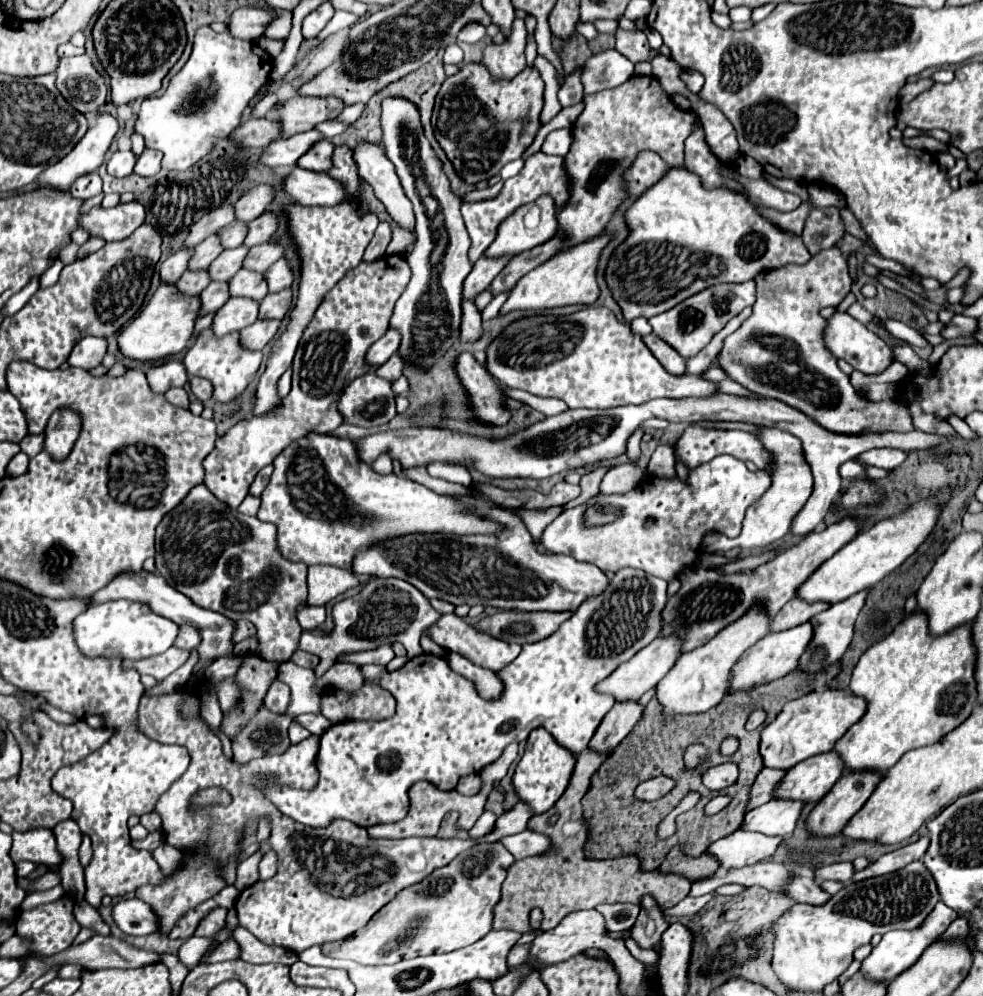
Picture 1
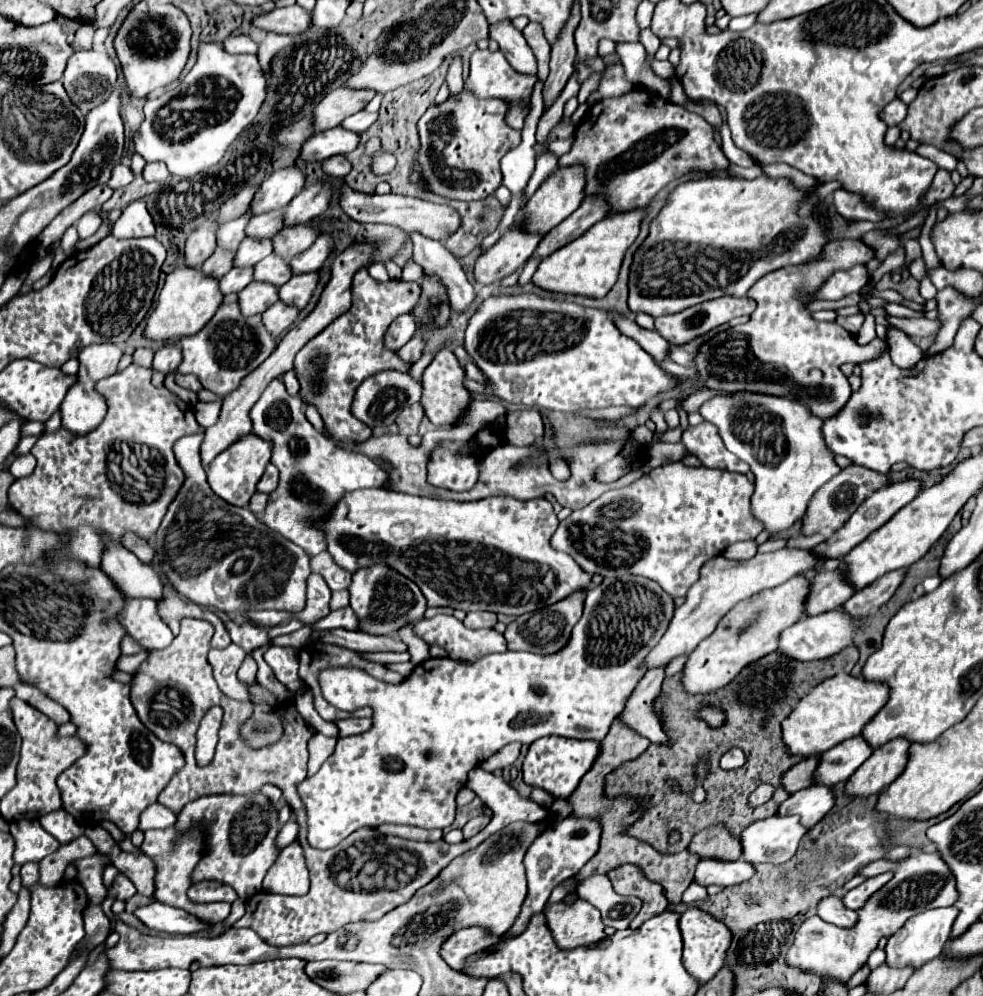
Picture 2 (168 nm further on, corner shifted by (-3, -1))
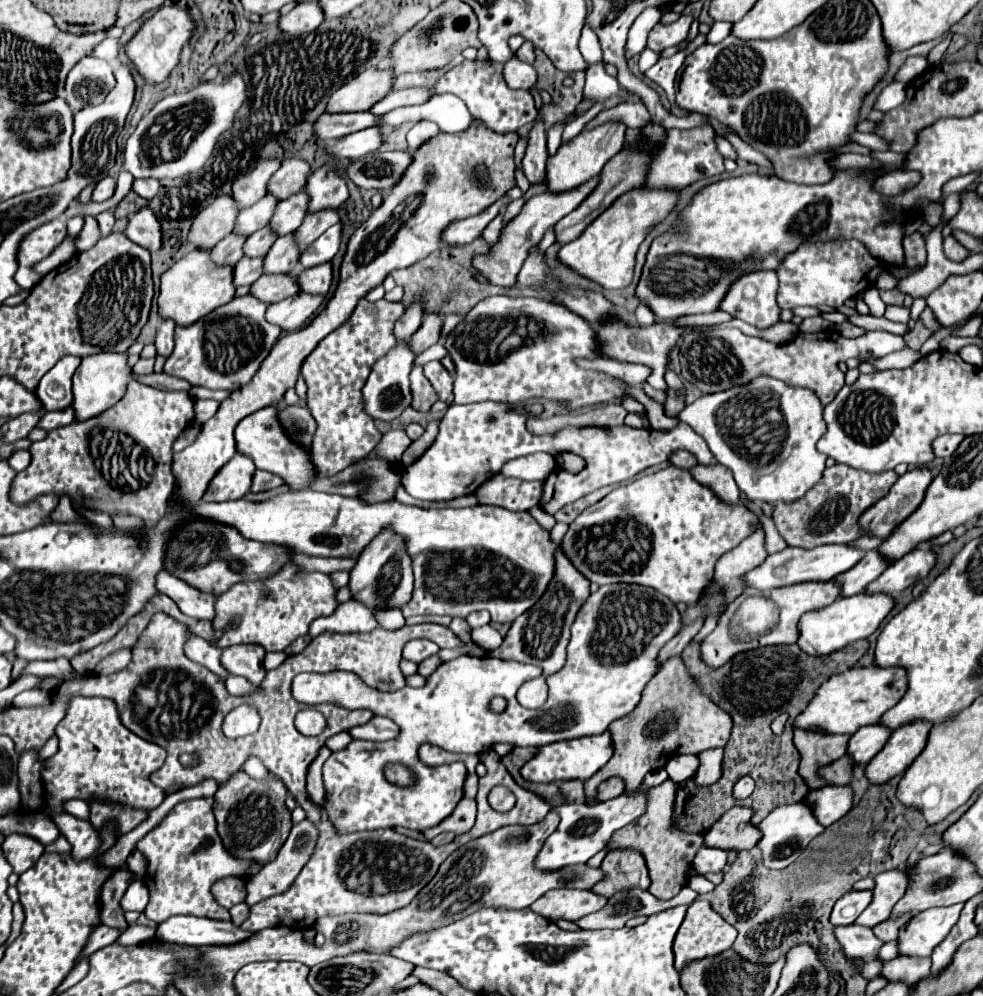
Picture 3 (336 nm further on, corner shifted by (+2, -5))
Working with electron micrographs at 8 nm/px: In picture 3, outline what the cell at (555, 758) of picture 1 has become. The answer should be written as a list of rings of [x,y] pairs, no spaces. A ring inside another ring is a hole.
[[[604,731],[600,735],[590,735],[590,737],[578,737],[572,741],[558,741],[540,747],[540,753],[522,767],[522,775],[524,779],[534,783],[552,783],[552,781],[570,781],[570,779],[586,781],[602,765],[608,763],[612,753],[614,753],[614,745],[610,739],[610,731]]]

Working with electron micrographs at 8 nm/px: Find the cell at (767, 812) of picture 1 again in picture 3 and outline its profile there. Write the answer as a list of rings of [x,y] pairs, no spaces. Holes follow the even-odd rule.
[[[828,785],[818,791],[810,791],[804,801],[812,807],[816,819],[820,819],[818,823],[828,827],[854,807],[854,791],[850,785]]]

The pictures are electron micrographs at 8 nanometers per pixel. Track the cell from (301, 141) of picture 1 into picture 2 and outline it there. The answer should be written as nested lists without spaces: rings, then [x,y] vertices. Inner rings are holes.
[[[333,127],[313,135],[301,145],[301,159],[303,161],[323,161],[333,155],[351,153],[359,143],[359,135],[347,131],[343,127]]]

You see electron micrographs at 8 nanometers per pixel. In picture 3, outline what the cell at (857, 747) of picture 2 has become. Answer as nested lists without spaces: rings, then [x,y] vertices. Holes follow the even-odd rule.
[[[882,723],[860,727],[848,743],[848,755],[856,759],[856,763],[868,763],[886,745],[886,739],[890,735],[892,729],[884,727]]]

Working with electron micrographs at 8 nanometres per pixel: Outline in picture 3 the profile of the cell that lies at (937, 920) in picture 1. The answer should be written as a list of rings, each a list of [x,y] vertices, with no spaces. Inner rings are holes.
[[[948,905],[948,907],[934,907],[928,911],[922,911],[920,915],[914,915],[898,935],[900,941],[900,953],[902,955],[916,955],[916,957],[928,957],[932,955],[934,947],[950,933],[954,923],[958,921],[958,915],[964,905]]]

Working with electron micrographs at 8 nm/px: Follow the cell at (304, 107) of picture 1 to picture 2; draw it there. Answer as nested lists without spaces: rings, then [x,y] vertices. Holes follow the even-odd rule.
[[[339,87],[325,95],[325,99],[321,99],[321,103],[313,109],[313,127],[317,127],[317,131],[337,127],[345,117],[361,111],[373,97],[373,91]]]

